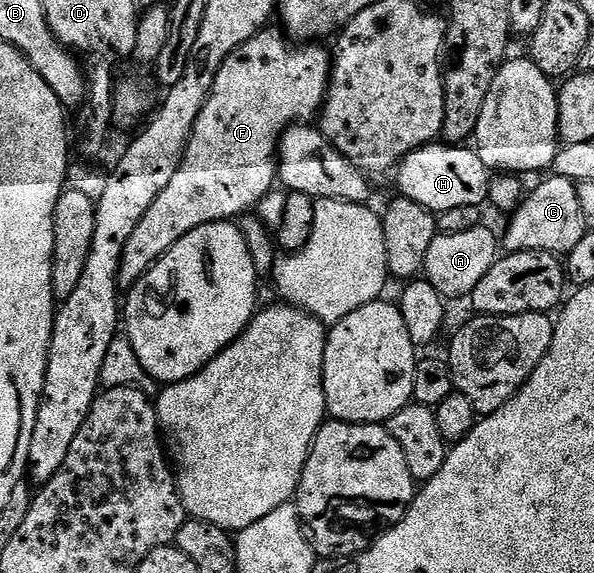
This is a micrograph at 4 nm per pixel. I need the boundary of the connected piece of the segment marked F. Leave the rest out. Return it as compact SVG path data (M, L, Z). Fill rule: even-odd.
M273 29L258 30L255 37L235 48L235 52L223 60L223 68L219 68L215 84L195 120L195 128L191 132L187 152L179 164L179 172L175 172L171 184L167 184L167 188L155 196L155 204L147 208L147 216L139 220L139 228L135 228L127 248L123 250L119 268L119 283L122 287L132 288L175 243L187 236L187 232L203 224L240 219L240 214L257 208L278 181L281 137L290 126L304 123L325 105L331 69L330 51L325 51L321 44L294 44L280 29Z

